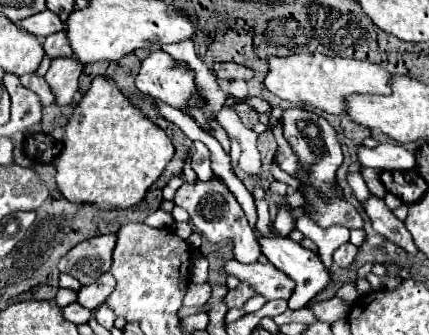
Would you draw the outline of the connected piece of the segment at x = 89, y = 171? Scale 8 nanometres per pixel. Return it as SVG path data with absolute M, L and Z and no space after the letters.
M109 76L93 78L87 94L75 106L63 140L63 152L57 162L57 188L71 202L95 202L99 208L129 208L143 200L147 188L163 174L175 154L171 138L153 124L115 84Z

